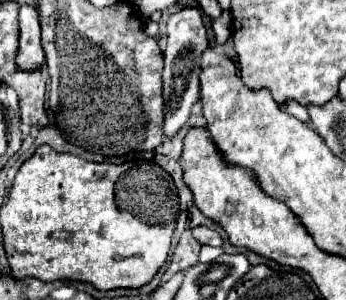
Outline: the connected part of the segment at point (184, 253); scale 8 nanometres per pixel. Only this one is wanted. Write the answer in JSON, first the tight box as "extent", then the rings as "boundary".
{"extent":[163,230,202,282],"boundary":[[[184,230],[182,236],[180,236],[180,242],[178,242],[174,254],[172,254],[172,262],[168,264],[168,268],[163,274],[163,282],[168,281],[176,272],[194,266],[198,262],[200,246],[202,244],[192,236],[192,232]]]}

